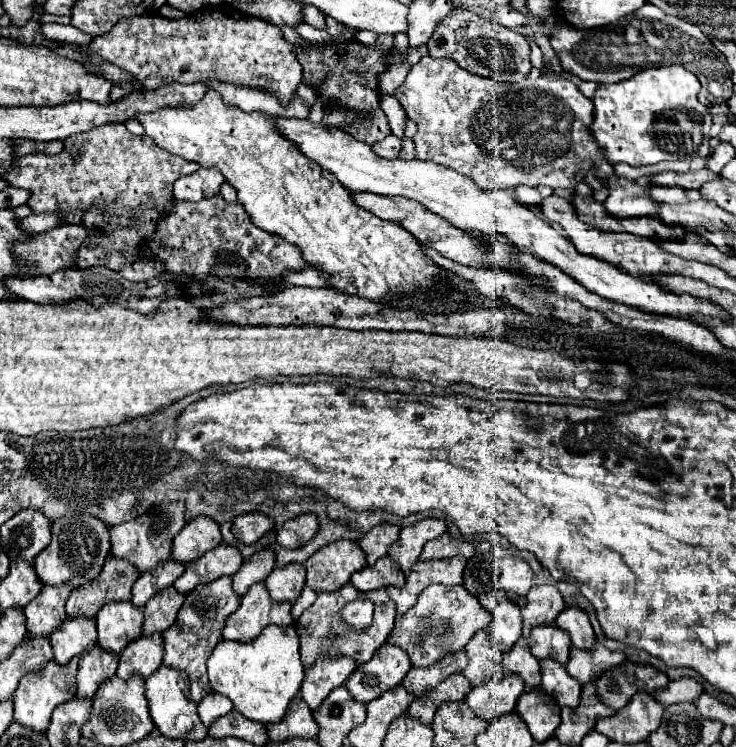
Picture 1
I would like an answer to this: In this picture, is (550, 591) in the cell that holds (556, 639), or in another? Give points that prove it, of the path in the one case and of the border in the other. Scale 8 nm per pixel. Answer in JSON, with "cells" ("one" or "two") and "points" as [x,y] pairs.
{"cells":"two","points":[[526,639],[528,638],[528,635],[531,633],[531,630],[535,629],[535,626],[554,625]]}

